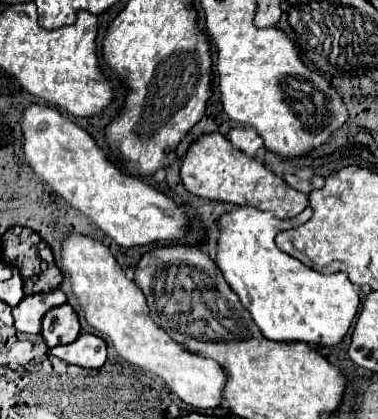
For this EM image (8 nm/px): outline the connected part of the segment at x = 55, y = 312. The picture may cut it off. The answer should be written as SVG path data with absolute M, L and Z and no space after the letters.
M61 304L57 308L51 308L43 316L41 324L41 336L49 344L49 348L59 346L59 344L69 344L73 342L81 332L77 312L69 304Z

